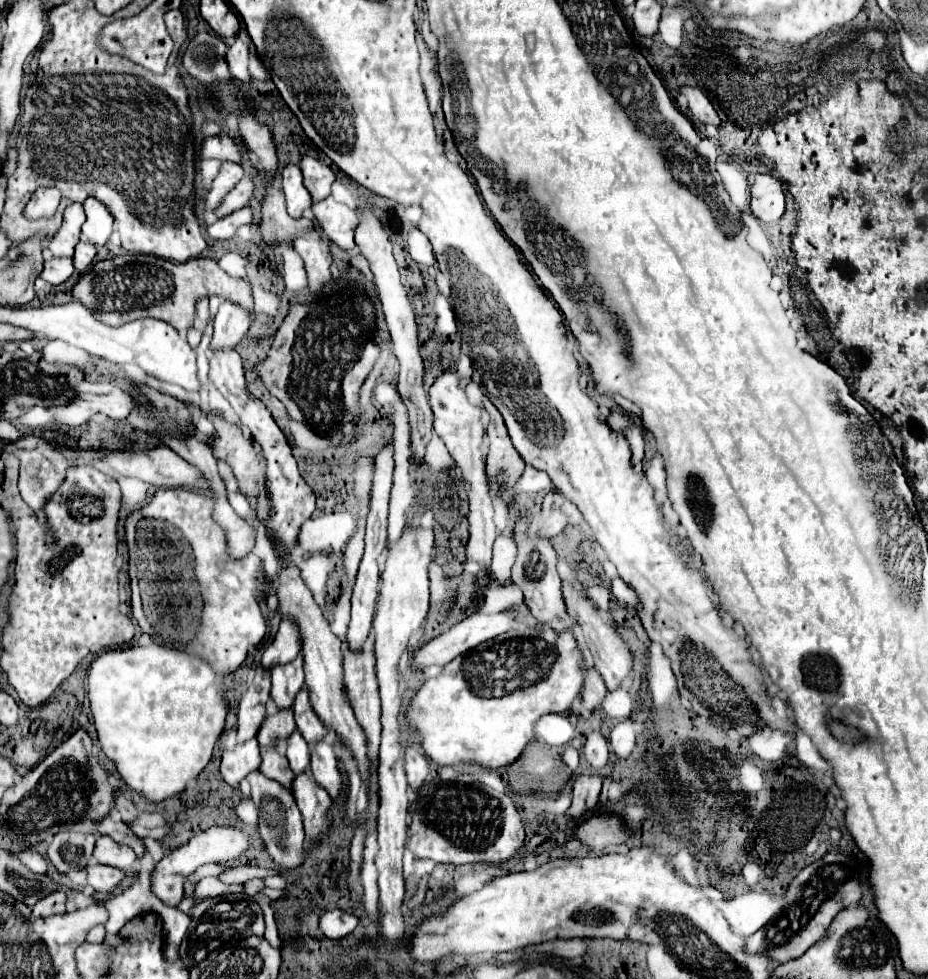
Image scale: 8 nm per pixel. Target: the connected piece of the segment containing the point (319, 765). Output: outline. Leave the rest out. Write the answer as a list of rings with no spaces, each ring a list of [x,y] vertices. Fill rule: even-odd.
[[[323,739],[311,747],[311,773],[313,779],[327,789],[327,793],[335,799],[341,789],[341,773],[337,769],[337,755],[333,745]]]

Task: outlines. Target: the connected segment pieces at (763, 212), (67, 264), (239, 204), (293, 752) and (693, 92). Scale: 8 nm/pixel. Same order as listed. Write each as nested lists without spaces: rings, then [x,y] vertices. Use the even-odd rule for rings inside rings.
[[[757,175],[751,187],[751,211],[769,225],[775,225],[785,211],[785,195],[781,181],[771,175]]]
[[[51,259],[45,263],[45,269],[41,271],[41,279],[45,279],[49,285],[61,285],[75,273],[71,259]]]
[[[243,177],[237,187],[225,197],[225,201],[221,203],[221,207],[217,209],[217,215],[223,217],[223,215],[229,215],[237,209],[243,209],[249,205],[251,197],[253,197],[253,191],[255,191],[255,181],[251,177]]]
[[[293,731],[291,739],[287,739],[287,759],[295,775],[309,771],[309,745],[299,735],[299,731]]]
[[[685,85],[685,87],[681,87],[681,95],[687,97],[689,109],[691,109],[691,113],[693,113],[697,119],[701,119],[703,123],[719,125],[719,115],[717,115],[717,111],[713,109],[711,101],[709,101],[697,87]]]

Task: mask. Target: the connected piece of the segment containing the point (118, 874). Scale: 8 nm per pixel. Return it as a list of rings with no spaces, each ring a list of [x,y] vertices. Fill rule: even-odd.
[[[89,865],[87,869],[87,883],[99,893],[111,893],[123,879],[123,871],[109,865]]]

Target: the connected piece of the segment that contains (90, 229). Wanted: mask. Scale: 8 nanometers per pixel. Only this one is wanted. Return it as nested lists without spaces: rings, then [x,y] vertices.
[[[89,197],[83,203],[83,207],[85,207],[85,213],[87,213],[87,221],[83,223],[81,239],[89,241],[97,249],[101,249],[107,243],[109,235],[113,233],[113,217],[107,211],[107,207],[101,201],[97,201],[95,197]]]

